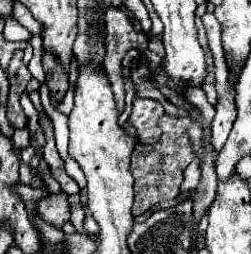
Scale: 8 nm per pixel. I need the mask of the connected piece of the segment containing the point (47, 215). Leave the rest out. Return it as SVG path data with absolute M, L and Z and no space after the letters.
M64 191L58 193L58 195L50 193L48 199L42 199L42 201L36 205L36 213L38 213L44 221L48 221L48 223L52 223L52 225L56 225L56 227L62 227L64 223L70 221L68 195L66 195Z

